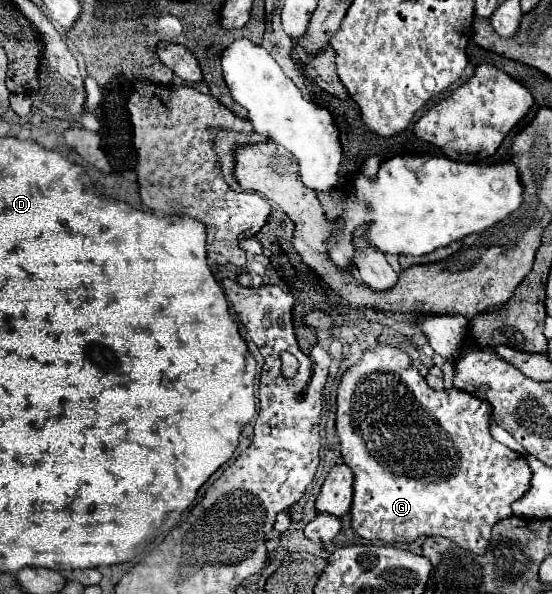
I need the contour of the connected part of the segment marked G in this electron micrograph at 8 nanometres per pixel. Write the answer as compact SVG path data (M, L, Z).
M377 343L377 345L367 347L363 359L343 375L343 381L337 389L337 433L341 439L341 455L355 473L355 485L353 485L355 495L353 495L353 505L351 505L351 525L353 525L355 533L369 541L381 541L381 543L411 543L417 537L441 535L467 551L483 555L491 541L491 527L497 521L513 515L511 503L521 499L529 491L529 483L531 483L531 469L529 469L529 463L525 461L525 457L511 451L509 447L497 443L491 437L489 427L491 427L491 405L487 401L481 401L481 399L473 397L471 393L465 393L455 387L447 389L447 391L431 389L427 385L427 381L419 375L419 371L411 365L411 359L407 357L407 353L393 345Z

